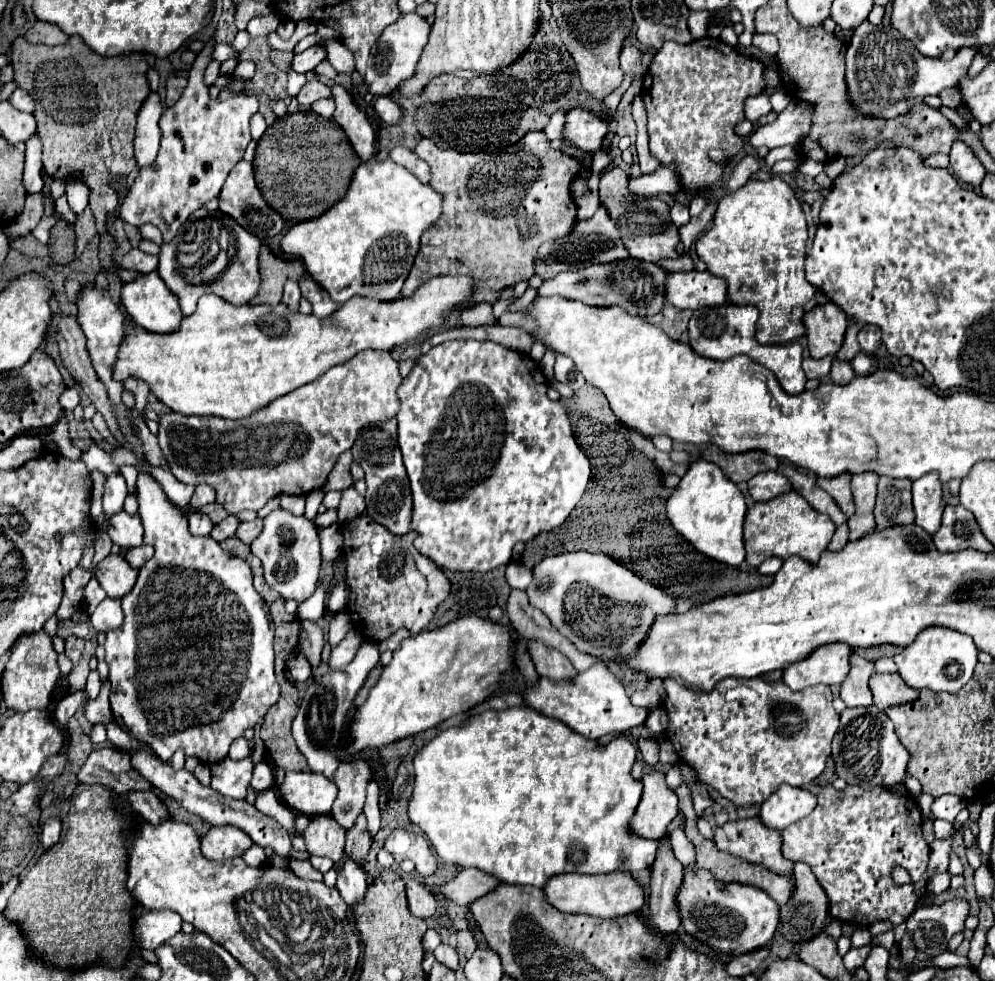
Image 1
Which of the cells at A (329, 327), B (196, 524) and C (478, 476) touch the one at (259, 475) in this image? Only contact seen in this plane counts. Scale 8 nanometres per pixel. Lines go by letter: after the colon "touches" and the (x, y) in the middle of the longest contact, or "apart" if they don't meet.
A: touches (281, 395)
B: apart
C: touches (397, 398)

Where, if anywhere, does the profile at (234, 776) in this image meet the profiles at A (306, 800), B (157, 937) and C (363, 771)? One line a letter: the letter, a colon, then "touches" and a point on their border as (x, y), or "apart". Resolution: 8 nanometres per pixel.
A: apart
B: apart
C: apart

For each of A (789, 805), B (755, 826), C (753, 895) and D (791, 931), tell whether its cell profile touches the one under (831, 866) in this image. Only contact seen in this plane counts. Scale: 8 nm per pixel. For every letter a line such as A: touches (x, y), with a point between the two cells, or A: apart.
A: touches (805, 815)
B: touches (781, 850)
C: apart
D: touches (818, 883)

